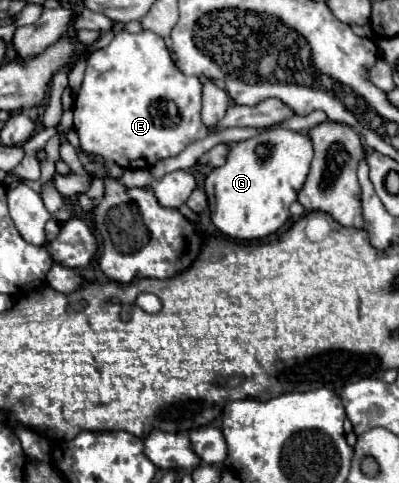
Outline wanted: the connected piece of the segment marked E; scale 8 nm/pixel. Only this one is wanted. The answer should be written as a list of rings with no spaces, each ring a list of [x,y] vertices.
[[[145,30],[139,34],[117,32],[109,46],[93,52],[87,62],[83,84],[73,102],[75,132],[85,152],[117,162],[121,168],[149,170],[157,160],[177,156],[189,144],[203,140],[209,128],[201,122],[201,80],[183,74],[171,60],[163,38]]]

